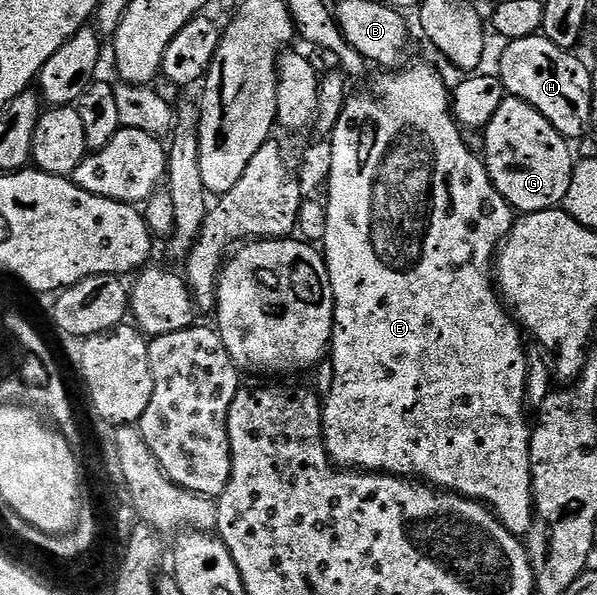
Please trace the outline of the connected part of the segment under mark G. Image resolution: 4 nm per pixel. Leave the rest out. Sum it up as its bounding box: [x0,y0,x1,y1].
[484,98,576,213]

